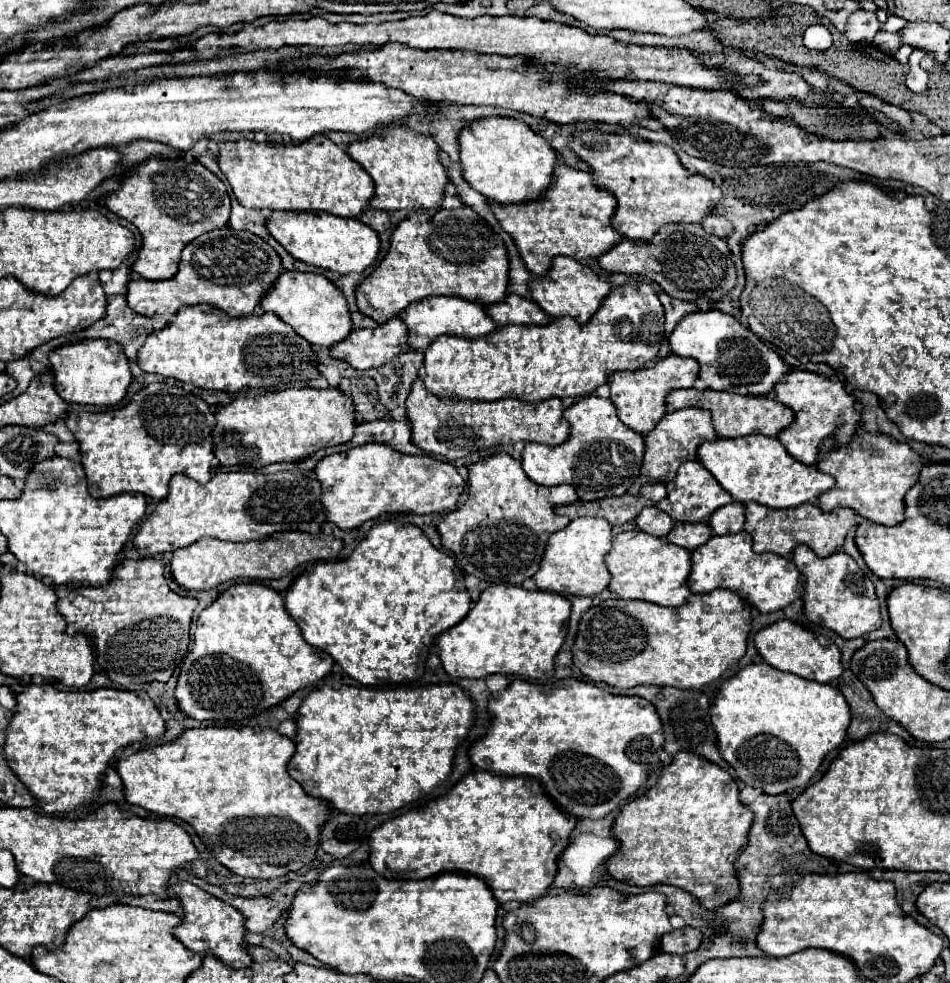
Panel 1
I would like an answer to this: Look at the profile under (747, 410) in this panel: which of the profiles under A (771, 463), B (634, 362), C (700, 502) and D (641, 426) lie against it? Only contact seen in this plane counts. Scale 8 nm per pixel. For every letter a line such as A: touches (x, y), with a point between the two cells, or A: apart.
A: touches (748, 434)
B: apart
C: apart
D: touches (674, 389)

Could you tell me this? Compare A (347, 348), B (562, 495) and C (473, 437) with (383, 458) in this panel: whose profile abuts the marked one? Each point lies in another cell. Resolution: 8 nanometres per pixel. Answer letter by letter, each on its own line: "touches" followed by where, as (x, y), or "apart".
A: apart
B: touches (447, 511)
C: touches (438, 456)

